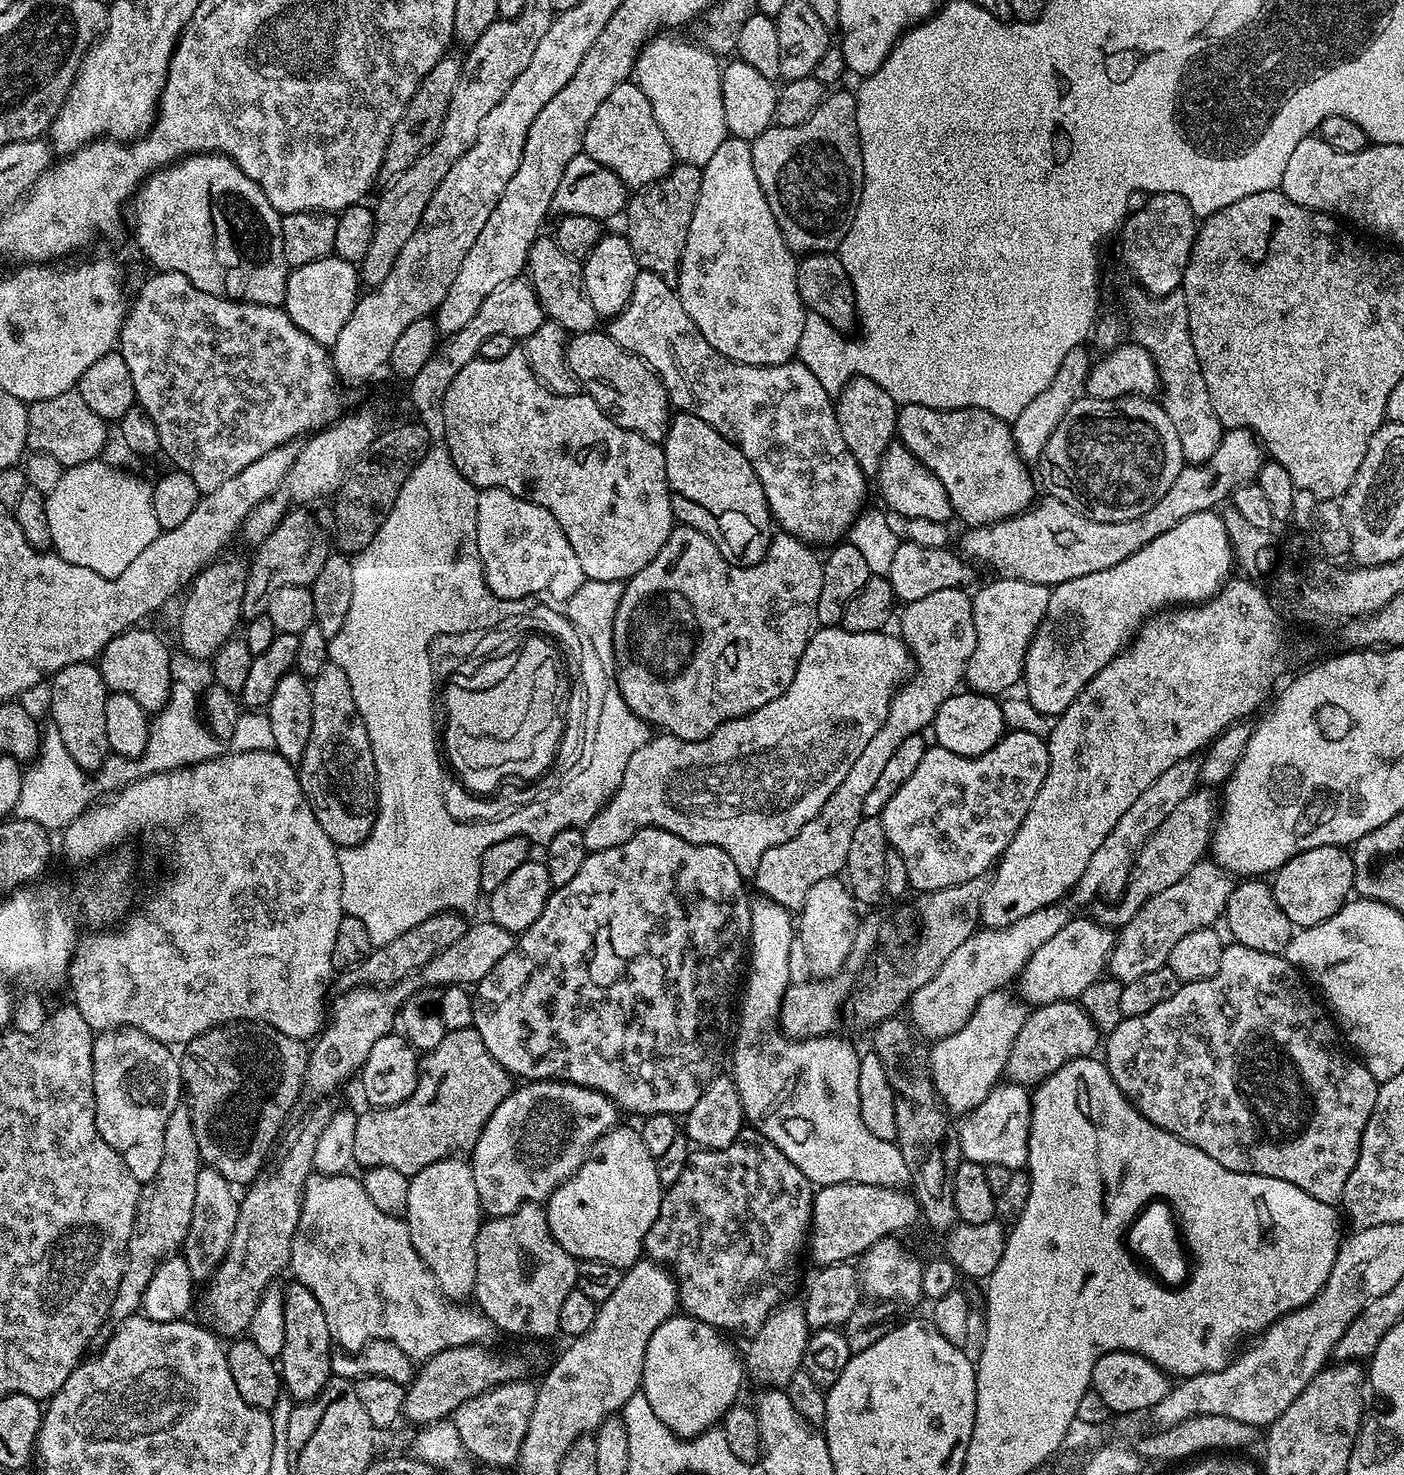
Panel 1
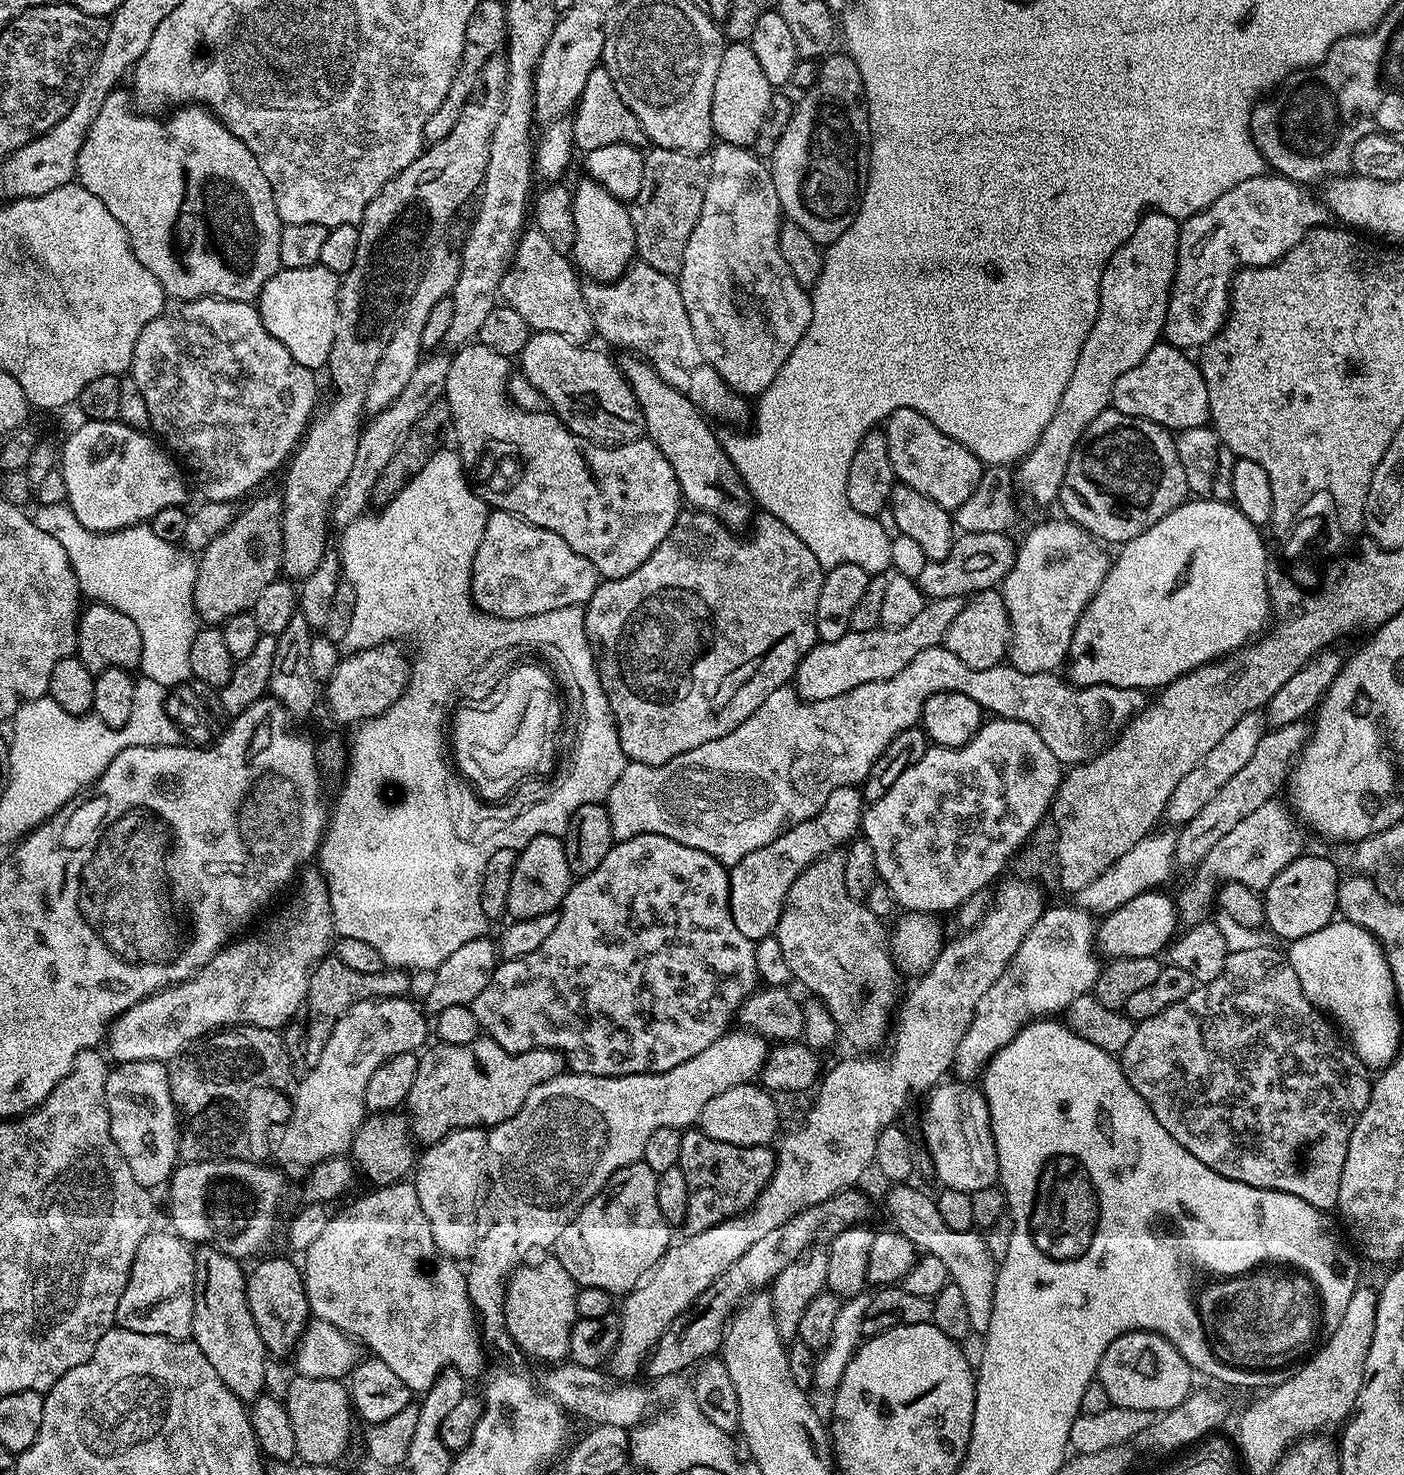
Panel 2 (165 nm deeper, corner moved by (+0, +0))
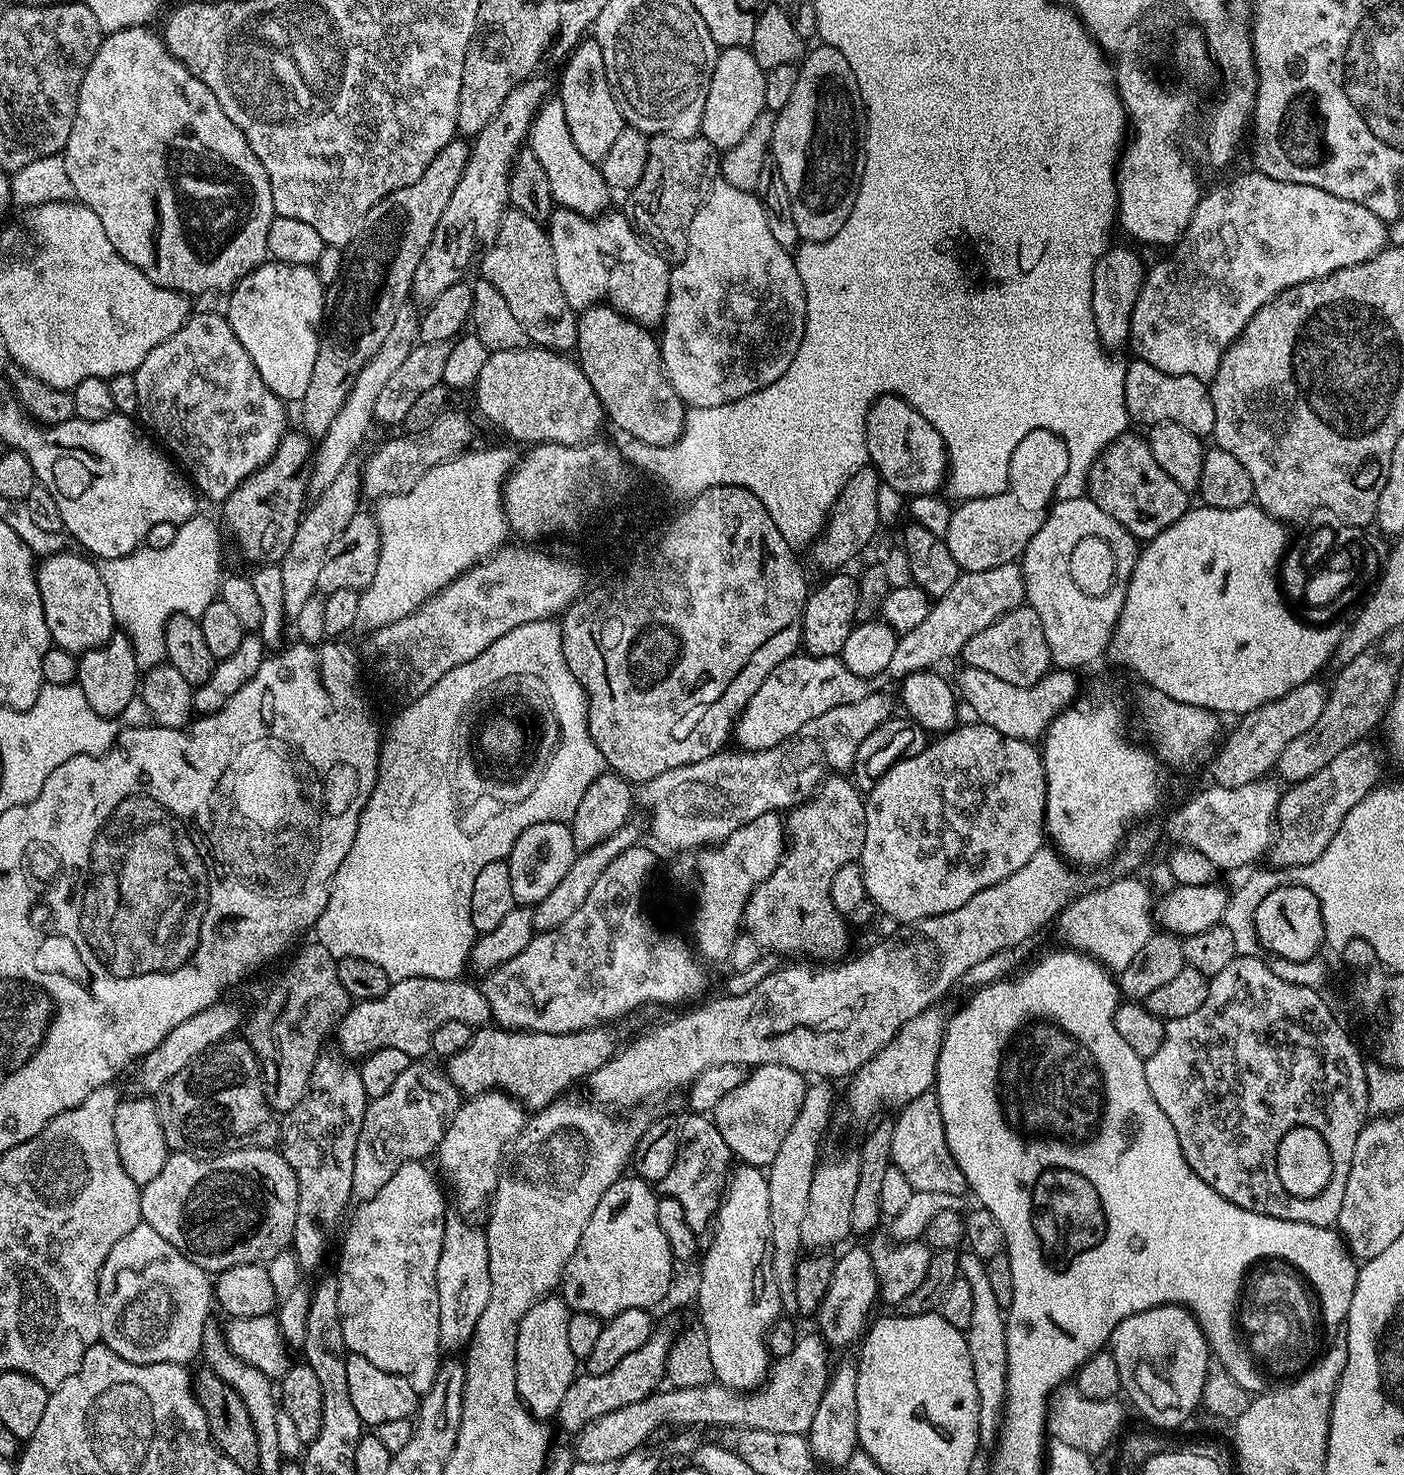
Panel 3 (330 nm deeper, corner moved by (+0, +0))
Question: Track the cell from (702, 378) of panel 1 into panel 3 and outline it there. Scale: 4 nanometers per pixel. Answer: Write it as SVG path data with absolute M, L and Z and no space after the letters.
M553 207L546 231L554 250L554 270L558 270L566 302L578 314L596 304L607 304L652 330L664 323L672 268L669 261L645 243L631 219L621 212L609 210L593 218L569 208Z

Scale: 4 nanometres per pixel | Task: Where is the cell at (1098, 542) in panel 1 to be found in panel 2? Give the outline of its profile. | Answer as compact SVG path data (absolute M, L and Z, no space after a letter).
M965 532L957 535L950 546L950 554L941 560L929 560L926 570L922 570L920 591L928 600L941 600L951 596L971 597L988 588L1003 585L1006 574L1016 561L1017 545L1012 544L1008 532Z

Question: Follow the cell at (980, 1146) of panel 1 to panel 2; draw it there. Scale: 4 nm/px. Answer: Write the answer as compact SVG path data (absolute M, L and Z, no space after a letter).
M956 1078L941 1082L927 1093L928 1105L924 1108L924 1144L928 1147L926 1156L932 1161L934 1176L941 1180L939 1183L943 1187L971 1193L991 1188L998 1180L998 1154L994 1146L990 1110L983 1091L972 1087L976 1086Z

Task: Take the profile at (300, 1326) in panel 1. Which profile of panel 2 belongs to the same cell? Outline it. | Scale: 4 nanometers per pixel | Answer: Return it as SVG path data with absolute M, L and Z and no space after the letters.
M276 1256L273 1260L261 1259L247 1273L248 1285L246 1298L250 1306L250 1314L254 1318L254 1326L258 1326L258 1334L262 1338L265 1349L273 1357L284 1358L296 1347L296 1342L308 1324L308 1295L304 1285L304 1274L288 1260Z

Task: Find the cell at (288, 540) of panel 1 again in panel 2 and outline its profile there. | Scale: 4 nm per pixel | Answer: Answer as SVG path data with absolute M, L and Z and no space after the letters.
M500 54L491 56L486 66L482 66L470 98L466 98L466 106L462 106L462 114L458 114L458 122L454 122L454 130L450 130L442 142L425 147L420 157L406 166L406 170L390 178L390 182L386 182L386 186L382 186L382 190L378 190L376 197L366 206L364 217L360 220L358 258L354 258L354 266L343 273L340 281L334 346L326 365L326 373L332 379L336 397L313 415L310 427L295 445L296 453L284 476L284 509L280 515L281 565L283 575L293 581L306 579L310 570L314 570L314 566L322 562L324 553L329 551L328 528L330 529L332 500L336 497L336 492L344 488L346 477L350 475L350 466L354 466L354 454L358 451L358 438L362 431L360 416L365 415L364 398L370 374L374 374L374 366L378 366L378 358L382 358L382 350L386 350L386 342L390 342L390 334L394 334L394 326L404 304L410 298L414 286L418 286L428 255L445 239L444 231L447 230L452 215L467 202L468 196L475 197L484 183L486 166L490 162L490 138L494 138L494 126L498 126L498 118L502 118L507 73L507 59Z

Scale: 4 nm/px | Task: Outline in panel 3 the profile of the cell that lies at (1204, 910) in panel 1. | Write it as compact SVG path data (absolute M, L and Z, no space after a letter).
M1365 738L1346 746L1346 750L1340 751L1327 766L1322 766L1318 774L1291 785L1281 795L1270 849L1271 863L1277 869L1293 870L1301 864L1314 862L1314 858L1330 846L1330 838L1334 838L1346 814L1350 814L1350 810L1354 810L1354 806L1381 783L1386 756L1382 748L1370 741Z

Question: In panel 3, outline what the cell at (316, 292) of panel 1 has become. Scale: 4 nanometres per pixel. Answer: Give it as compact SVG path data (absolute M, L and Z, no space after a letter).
M265 262L250 274L243 276L227 293L226 315L238 342L250 354L258 374L285 402L298 402L310 386L310 374L314 374L314 358L318 358L324 315L326 286L318 278L315 267L294 266Z

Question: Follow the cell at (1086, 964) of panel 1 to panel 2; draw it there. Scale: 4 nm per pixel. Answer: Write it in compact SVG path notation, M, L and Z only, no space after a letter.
M1164 890L1138 894L1134 898L1130 898L1130 902L1122 902L1122 906L1118 906L1118 910L1107 913L1099 921L1099 951L1103 955L1105 952L1105 957L1108 958L1159 957L1174 939L1178 928L1177 918L1176 901L1171 895L1168 897Z

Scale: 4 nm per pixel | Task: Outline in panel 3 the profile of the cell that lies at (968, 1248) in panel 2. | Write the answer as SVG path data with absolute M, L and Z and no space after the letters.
M972 1252L959 1253L960 1275L966 1278L973 1293L973 1313L970 1326L965 1329L967 1350L970 1351L971 1365L974 1371L974 1384L979 1400L979 1438L983 1445L995 1443L999 1435L1000 1422L1003 1419L1006 1382L1008 1381L1008 1363L1006 1362L1006 1316L1004 1309L996 1300L996 1294L988 1279L985 1261Z

